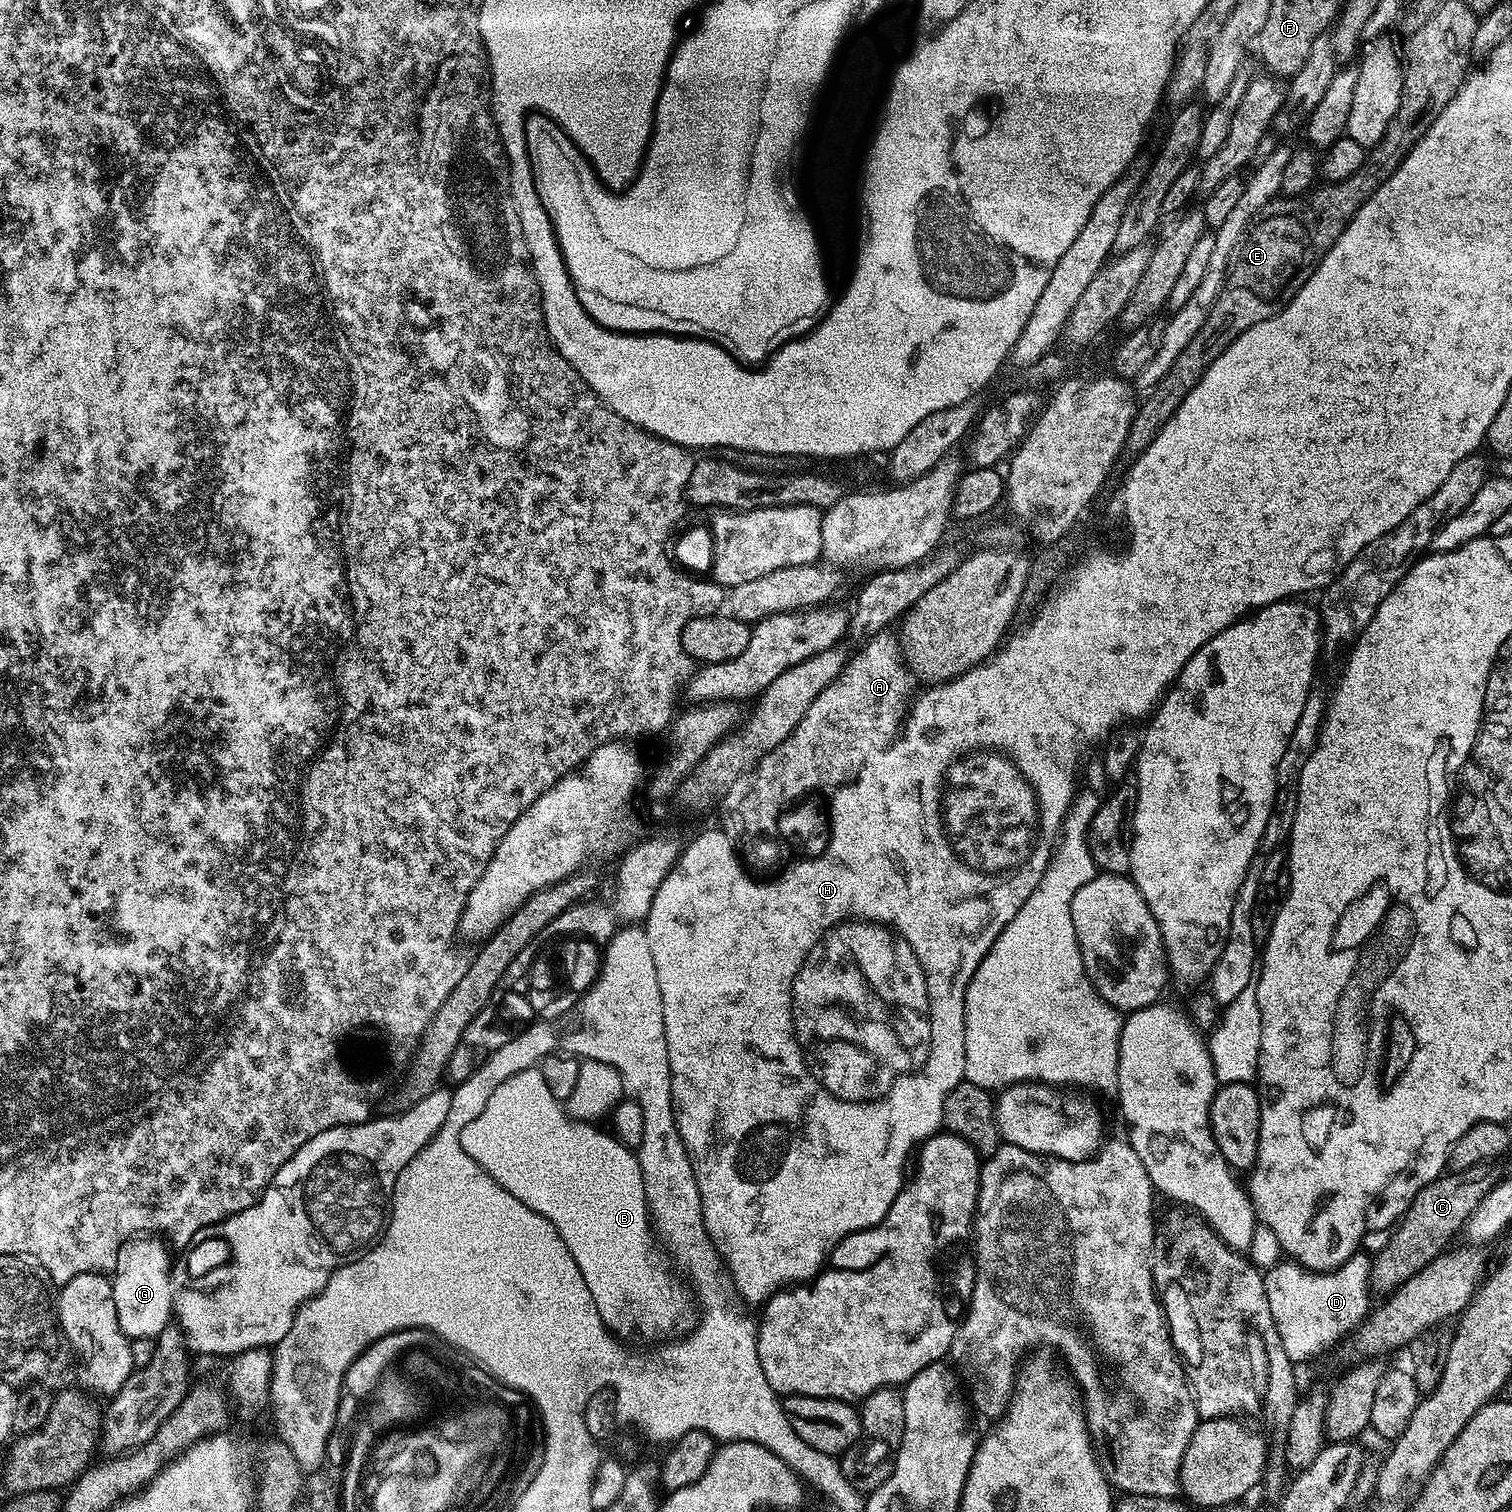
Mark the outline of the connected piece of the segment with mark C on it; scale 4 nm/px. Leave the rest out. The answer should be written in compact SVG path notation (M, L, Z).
M1483 1167L1470 1168L1467 1172L1449 1171L1418 1190L1418 1194L1404 1211L1398 1227L1391 1233L1393 1236L1381 1246L1377 1256L1371 1257L1372 1288L1375 1291L1391 1293L1445 1249L1443 1247L1451 1240L1452 1235L1465 1227L1472 1212L1483 1199L1486 1193L1484 1183L1488 1180L1484 1172L1487 1171Z

